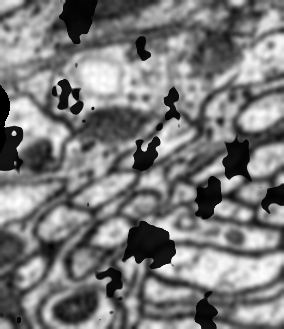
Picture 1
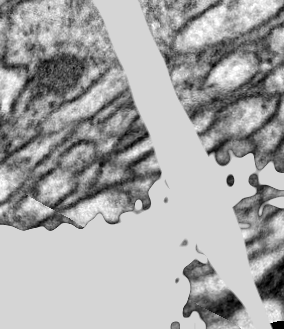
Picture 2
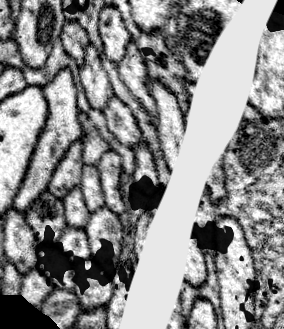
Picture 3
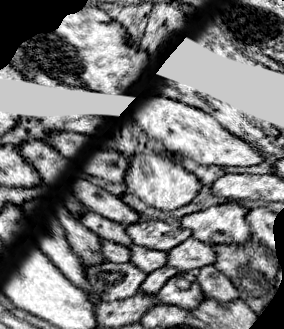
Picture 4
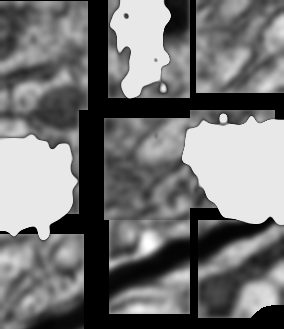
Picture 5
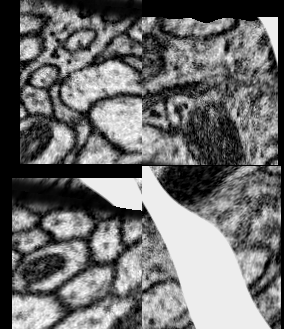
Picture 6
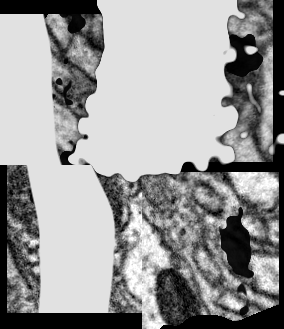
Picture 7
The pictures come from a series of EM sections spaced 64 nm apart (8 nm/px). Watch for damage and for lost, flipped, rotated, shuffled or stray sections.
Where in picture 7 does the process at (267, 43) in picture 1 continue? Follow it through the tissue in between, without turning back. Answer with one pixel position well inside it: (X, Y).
(69, 132)

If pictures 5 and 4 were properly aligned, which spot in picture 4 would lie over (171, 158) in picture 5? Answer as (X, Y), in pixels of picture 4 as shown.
(154, 134)

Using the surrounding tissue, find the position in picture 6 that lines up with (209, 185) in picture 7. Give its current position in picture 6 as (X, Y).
(83, 50)

